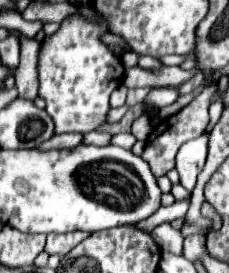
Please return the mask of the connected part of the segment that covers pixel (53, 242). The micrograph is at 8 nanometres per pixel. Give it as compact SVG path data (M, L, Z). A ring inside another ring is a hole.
M68 232L68 234L48 234L46 252L66 256L76 244L80 244L88 232Z

